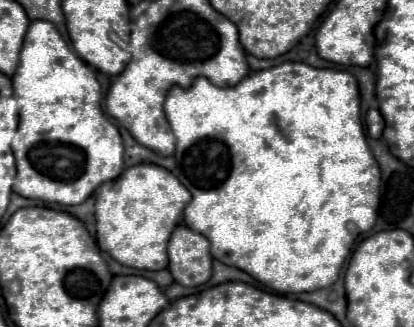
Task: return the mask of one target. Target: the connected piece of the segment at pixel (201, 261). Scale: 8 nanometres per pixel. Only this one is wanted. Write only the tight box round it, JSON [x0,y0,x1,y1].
[168,224,212,286]

